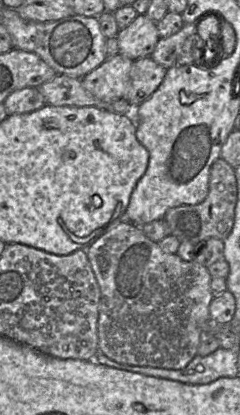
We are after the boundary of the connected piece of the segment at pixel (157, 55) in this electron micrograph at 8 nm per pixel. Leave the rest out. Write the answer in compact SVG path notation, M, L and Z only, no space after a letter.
M203 16L197 22L184 24L179 32L170 37L160 38L151 54L151 58L166 69L179 64L187 39L197 34L198 23L205 17Z

